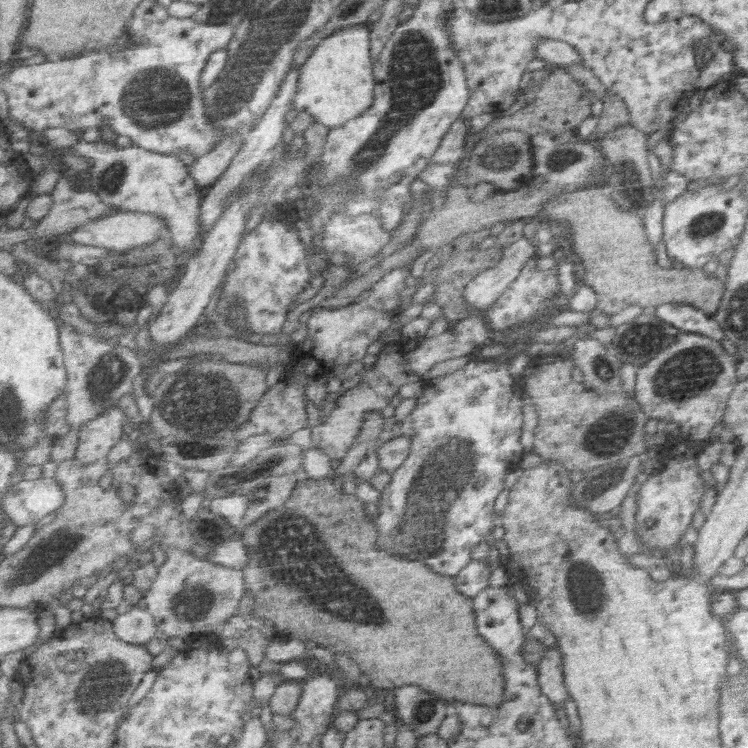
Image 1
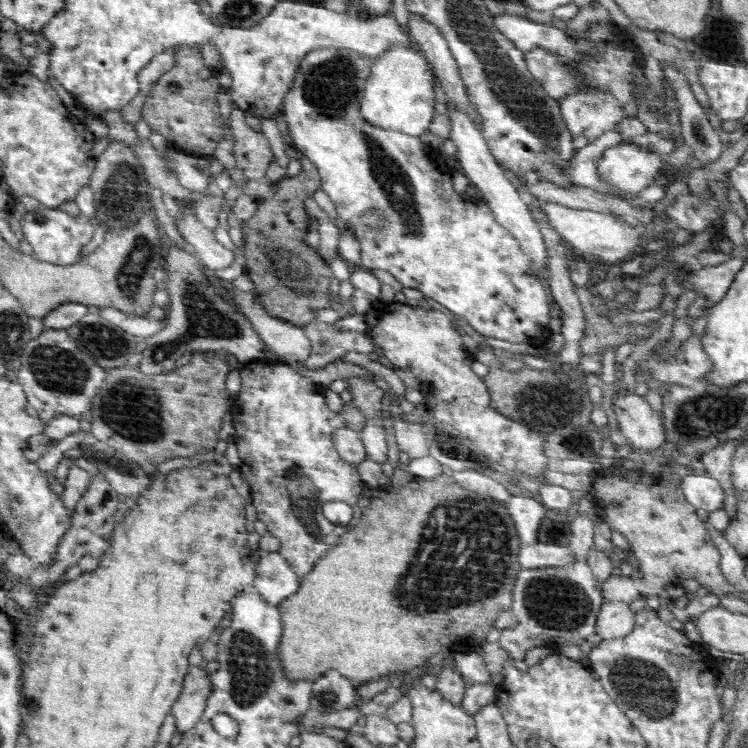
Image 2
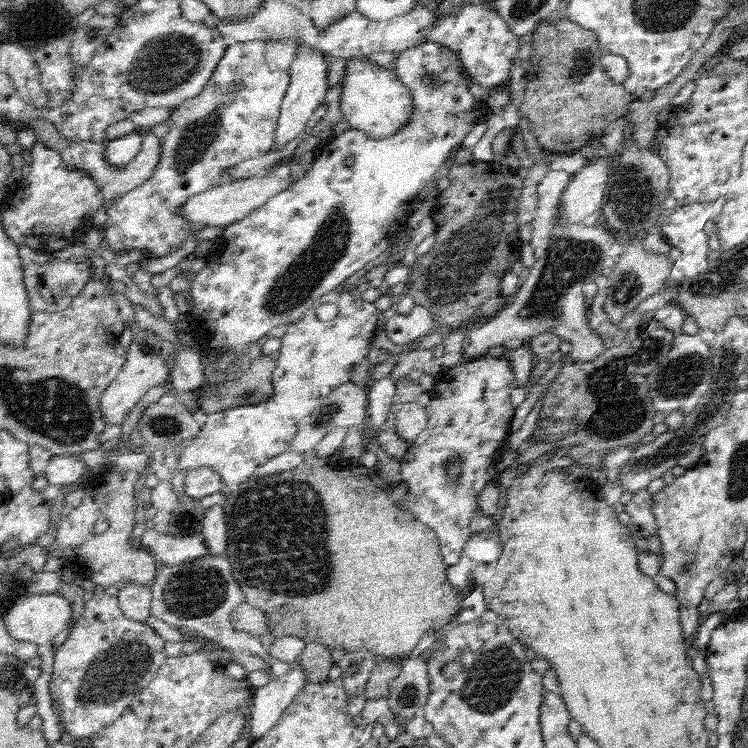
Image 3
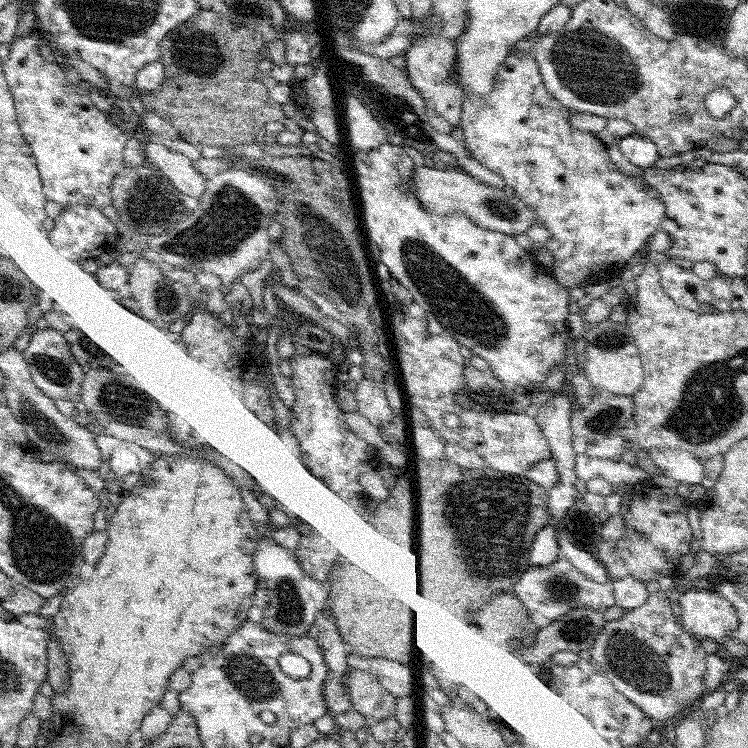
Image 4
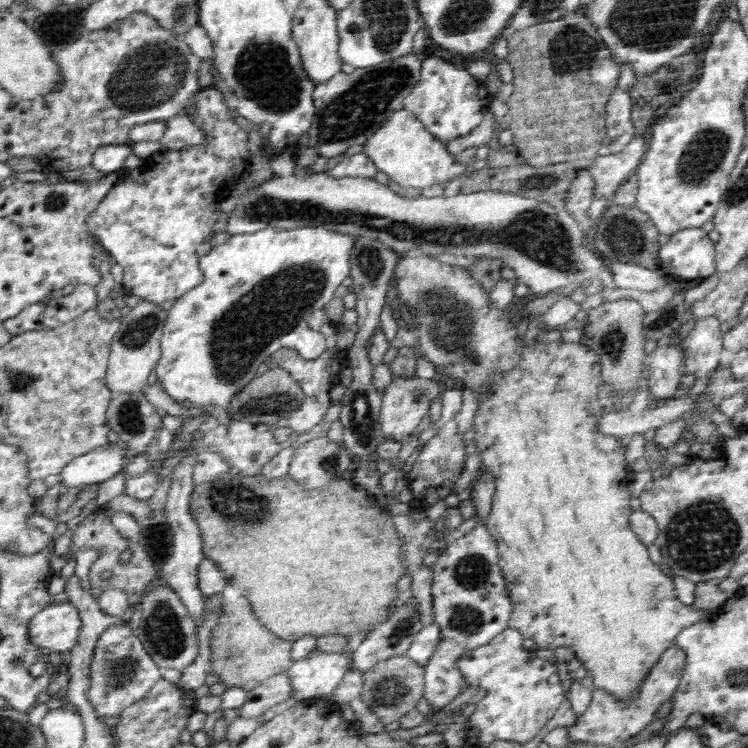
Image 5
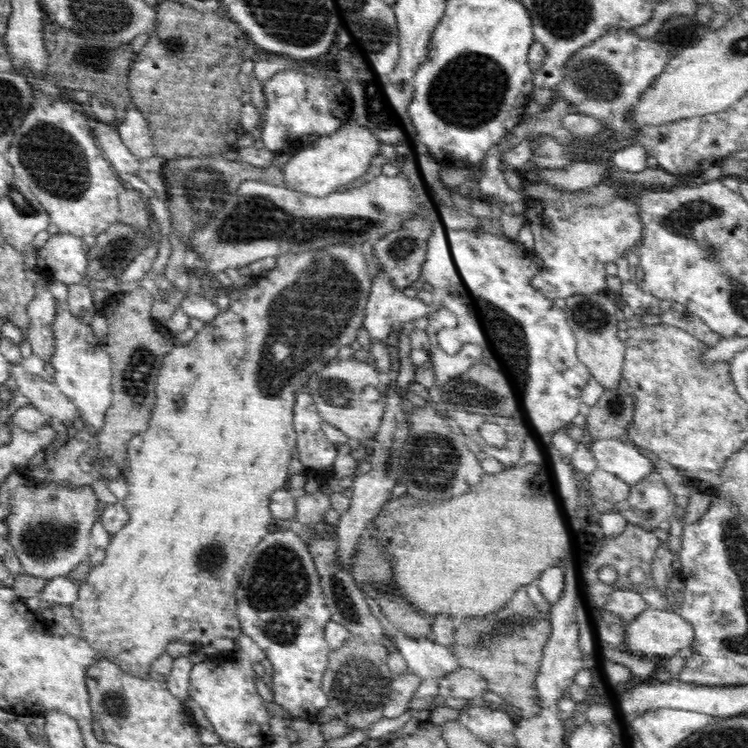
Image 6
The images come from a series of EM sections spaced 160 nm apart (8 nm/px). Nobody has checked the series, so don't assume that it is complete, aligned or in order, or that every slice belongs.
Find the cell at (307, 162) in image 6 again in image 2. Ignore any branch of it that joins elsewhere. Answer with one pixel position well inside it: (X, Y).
(400, 96)

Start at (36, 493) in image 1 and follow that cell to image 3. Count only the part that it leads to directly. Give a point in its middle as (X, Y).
(65, 469)

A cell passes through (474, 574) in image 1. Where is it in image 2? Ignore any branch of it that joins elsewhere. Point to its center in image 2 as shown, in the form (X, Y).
(276, 579)

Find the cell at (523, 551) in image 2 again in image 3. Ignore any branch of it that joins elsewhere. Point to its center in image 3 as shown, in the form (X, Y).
(167, 550)

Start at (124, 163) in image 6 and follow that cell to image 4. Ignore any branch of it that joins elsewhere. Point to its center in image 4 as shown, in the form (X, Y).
(177, 166)

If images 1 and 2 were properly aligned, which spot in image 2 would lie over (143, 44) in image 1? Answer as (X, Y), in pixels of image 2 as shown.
(604, 44)

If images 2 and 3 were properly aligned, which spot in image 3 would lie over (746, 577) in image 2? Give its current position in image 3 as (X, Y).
(9, 565)

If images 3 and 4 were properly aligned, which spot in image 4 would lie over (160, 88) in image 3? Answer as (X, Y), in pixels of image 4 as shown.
(594, 90)

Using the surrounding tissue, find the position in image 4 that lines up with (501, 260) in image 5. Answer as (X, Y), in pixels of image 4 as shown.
(281, 233)

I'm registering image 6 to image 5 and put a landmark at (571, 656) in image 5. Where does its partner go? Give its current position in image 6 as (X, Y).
(180, 655)

